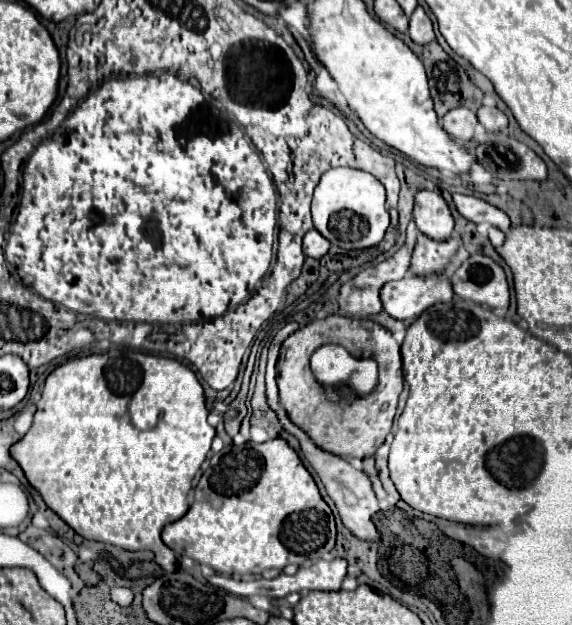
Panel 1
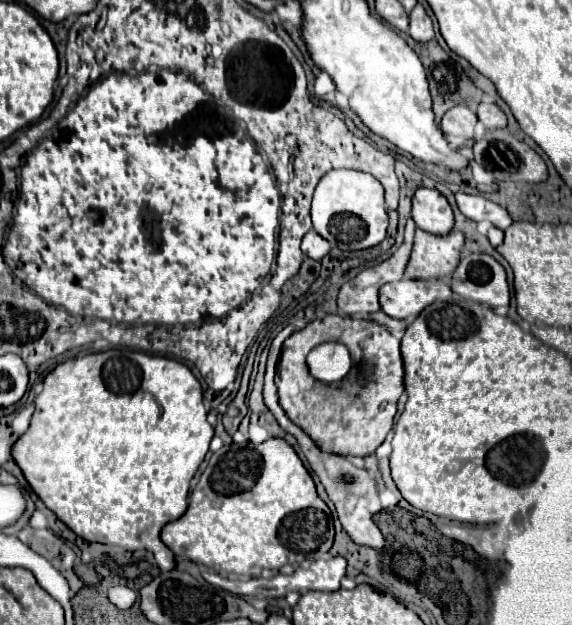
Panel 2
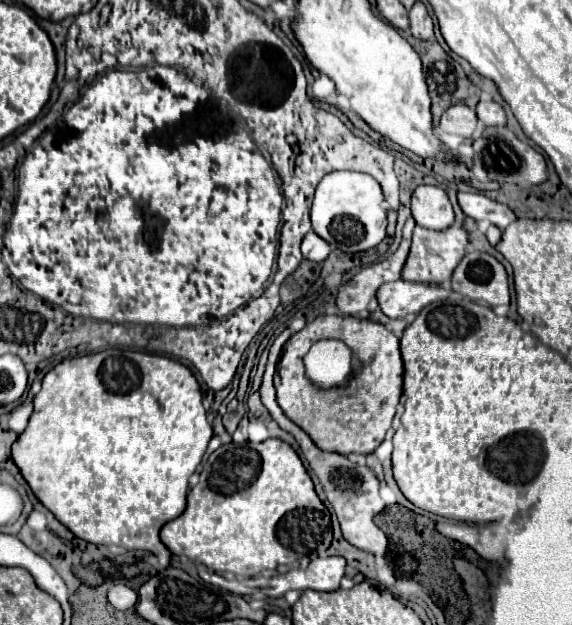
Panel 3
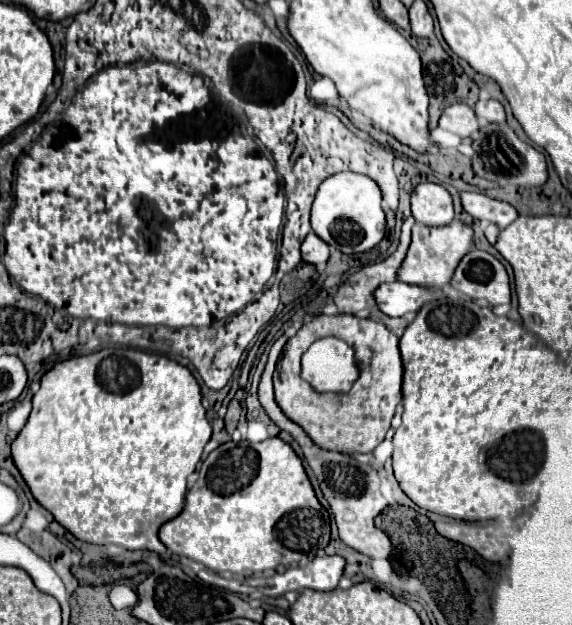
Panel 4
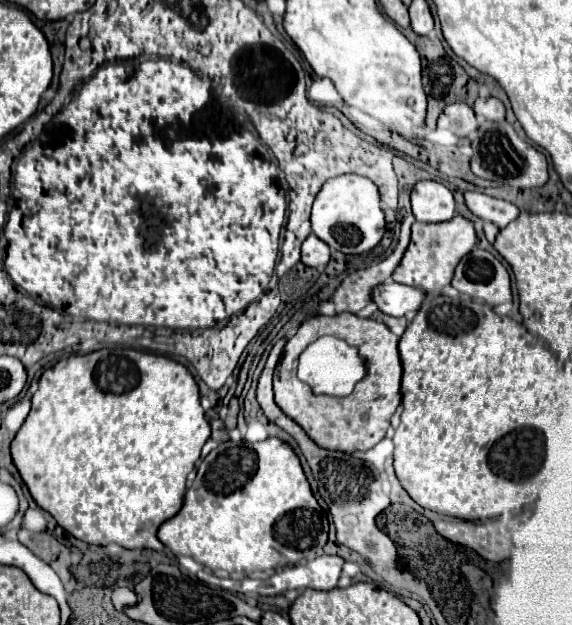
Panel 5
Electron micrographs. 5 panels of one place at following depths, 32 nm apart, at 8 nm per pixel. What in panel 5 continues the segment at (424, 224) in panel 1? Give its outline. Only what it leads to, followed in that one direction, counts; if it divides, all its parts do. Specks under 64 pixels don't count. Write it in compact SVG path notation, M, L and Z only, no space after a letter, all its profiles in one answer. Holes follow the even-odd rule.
M424 180L412 190L412 214L418 222L440 224L454 218L452 192L442 182Z

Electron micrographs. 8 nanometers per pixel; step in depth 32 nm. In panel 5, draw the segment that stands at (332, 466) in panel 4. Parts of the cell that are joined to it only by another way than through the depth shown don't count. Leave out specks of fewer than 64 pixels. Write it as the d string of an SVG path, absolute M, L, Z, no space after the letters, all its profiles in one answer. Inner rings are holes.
M282 338L270 350L268 362L266 362L266 366L262 370L262 376L258 380L258 394L256 394L258 404L262 406L262 410L264 410L264 414L268 416L270 422L274 422L282 430L286 430L298 442L298 446L300 446L300 450L302 450L302 454L304 454L304 458L308 462L308 466L312 468L312 474L314 474L314 478L318 482L318 490L320 490L322 498L326 500L326 504L330 508L330 514L332 514L334 524L336 524L336 532L338 532L336 536L338 536L338 540L344 546L356 550L358 554L364 554L364 558L368 558L370 562L382 560L388 566L396 568L396 546L374 524L374 518L390 504L390 500L382 492L382 476L380 476L380 472L370 462L362 462L362 460L358 460L358 458L354 458L350 454L344 454L344 452L330 452L330 450L320 448L318 444L314 444L308 438L308 434L294 420L290 420L276 406L274 392L272 392L272 372L274 372L278 360L280 360L280 354L282 354L284 344L286 344L286 340Z

